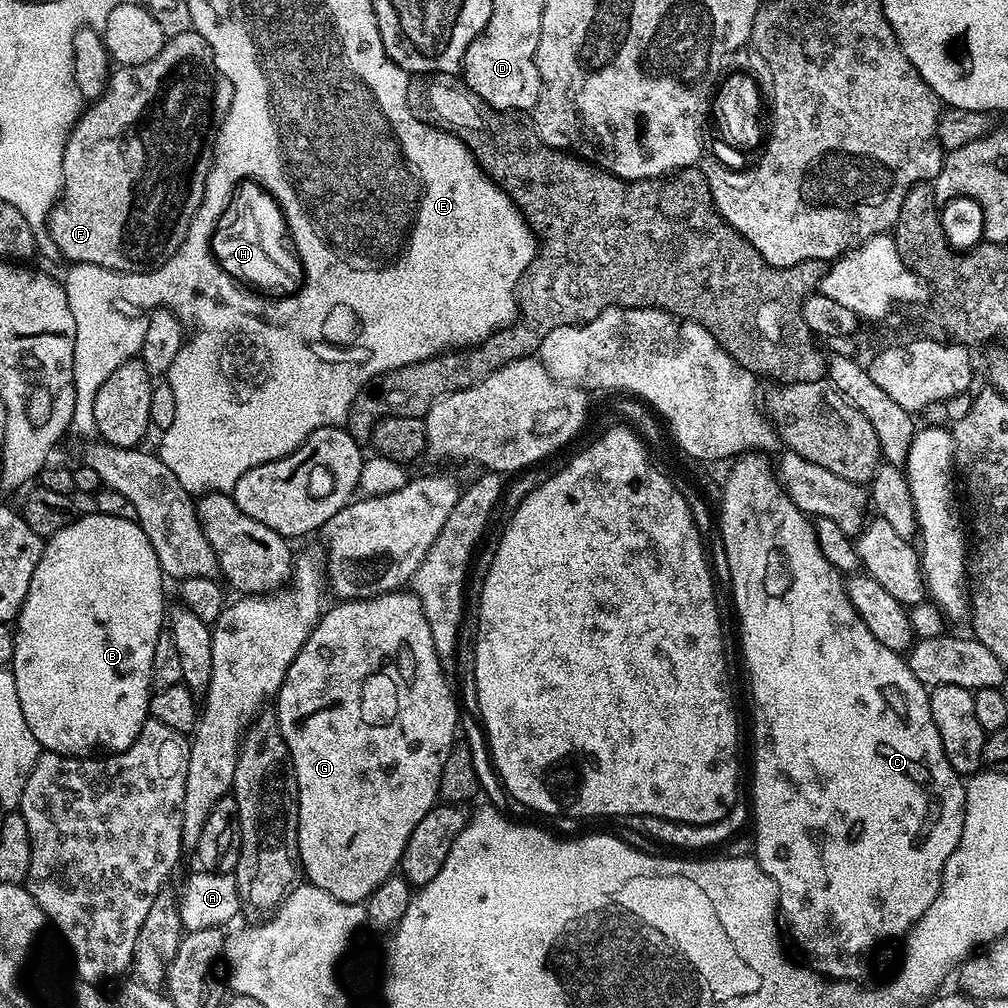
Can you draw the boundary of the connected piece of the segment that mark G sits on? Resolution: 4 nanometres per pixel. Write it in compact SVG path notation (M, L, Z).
M397 590L394 592L383 592L380 596L372 596L369 600L345 600L336 602L332 609L325 611L319 622L313 628L312 633L306 638L306 642L302 646L302 650L298 650L298 654L294 658L294 662L290 666L290 670L286 670L284 681L280 687L280 691L275 693L276 709L274 715L276 724L280 728L280 737L284 739L288 747L288 754L292 761L292 775L296 778L296 837L298 838L298 864L306 875L307 883L318 886L322 890L326 890L326 894L330 894L334 898L338 898L347 904L359 904L367 901L368 895L378 886L382 886L382 882L386 882L386 878L393 875L400 867L400 859L406 850L406 842L410 842L410 834L414 830L414 826L418 826L418 822L422 822L422 818L437 803L440 795L440 779L442 778L442 770L446 766L446 758L450 754L453 744L457 743L456 723L460 720L460 712L456 709L456 696L452 693L452 688L448 685L448 680L444 677L445 665L442 663L440 656L436 653L434 646L434 634L430 634L430 622L426 622L426 614L420 605L420 599L408 590Z

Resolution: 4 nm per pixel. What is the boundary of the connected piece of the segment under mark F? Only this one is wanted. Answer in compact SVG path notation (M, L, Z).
M195 30L165 39L162 50L158 50L158 54L150 58L150 62L117 67L109 75L104 91L80 112L64 142L64 157L62 158L64 191L62 199L52 209L46 221L46 227L52 231L52 240L56 243L57 250L68 260L77 260L80 264L93 264L94 267L104 272L150 272L177 255L188 233L190 222L204 197L206 178L214 163L216 139L222 122L228 117L231 105L230 82L218 70L214 62L214 54L206 38L202 38L202 34L198 34Z

